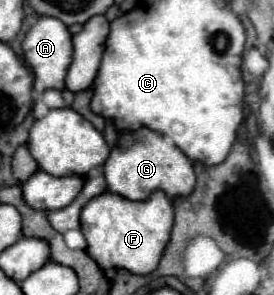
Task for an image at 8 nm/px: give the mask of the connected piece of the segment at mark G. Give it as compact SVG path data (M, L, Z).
M149 129L123 133L117 147L105 161L103 171L107 191L121 195L129 201L147 201L155 191L163 191L169 199L187 197L195 187L195 173L191 161L173 145L169 137L163 137Z

